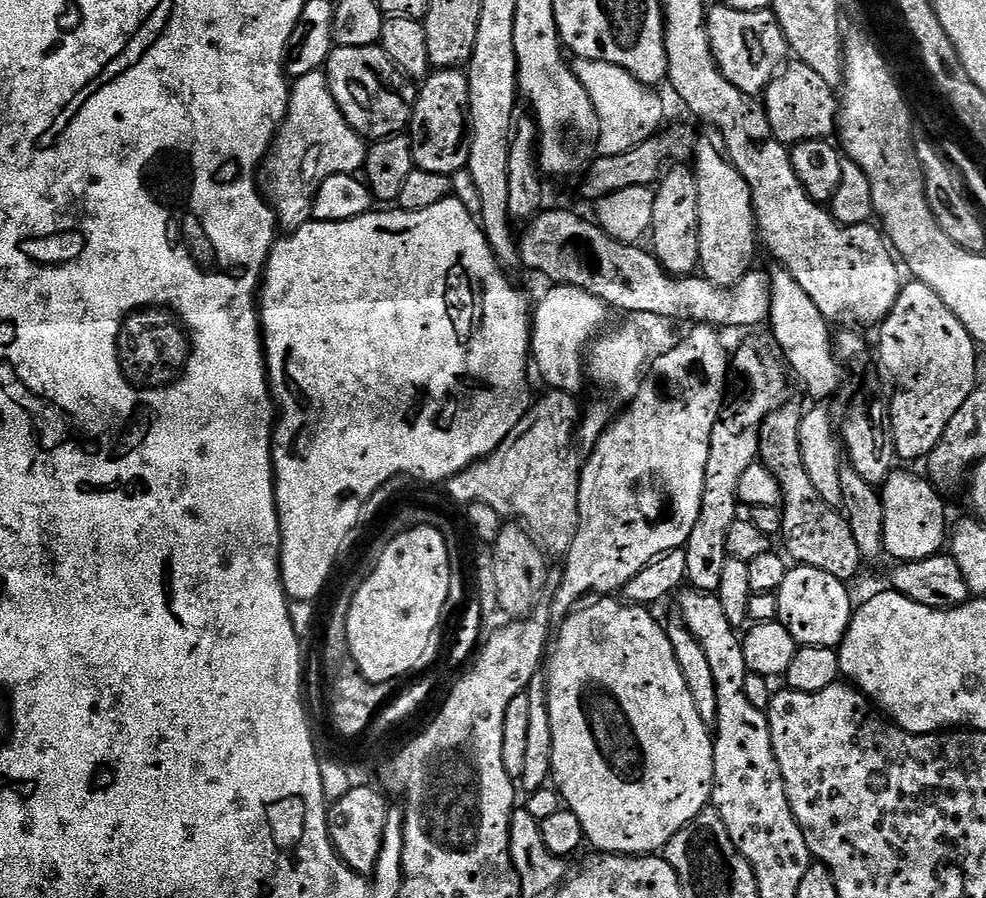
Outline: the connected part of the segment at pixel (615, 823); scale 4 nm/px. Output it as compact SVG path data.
M620 598L597 600L600 601L590 605L589 608L577 607L572 615L562 621L559 625L560 633L557 636L555 633L554 647L546 664L546 672L548 668L546 687L552 731L551 779L567 811L578 814L585 841L589 845L593 844L597 853L613 856L660 854L667 849L670 838L674 838L678 830L682 830L699 812L709 807L714 782L714 736L710 731L710 725L702 722L702 714L698 714L698 706L694 706L694 698L690 698L690 686L686 686L686 678L682 678L682 666L678 666L678 658L674 658L674 646L670 642L665 625L663 623L660 625L648 613L651 611L647 607L629 604Z

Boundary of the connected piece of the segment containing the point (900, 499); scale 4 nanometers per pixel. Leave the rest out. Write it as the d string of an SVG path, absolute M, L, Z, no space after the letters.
M896 470L882 485L884 550L896 562L925 560L937 555L950 536L950 523L944 513L945 497L923 475L920 476Z

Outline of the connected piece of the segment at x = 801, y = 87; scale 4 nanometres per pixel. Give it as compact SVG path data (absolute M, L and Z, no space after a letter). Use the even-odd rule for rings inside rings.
M789 63L762 96L773 138L789 146L811 140L828 140L831 132L833 135L837 131L840 119L841 101L836 91L816 71L810 70L810 66Z

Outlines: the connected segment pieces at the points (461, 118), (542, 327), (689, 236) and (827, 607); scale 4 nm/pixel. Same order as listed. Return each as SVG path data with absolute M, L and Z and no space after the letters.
M436 70L428 79L419 85L416 94L416 109L412 112L410 139L412 142L412 157L416 167L430 170L430 174L446 174L455 176L465 171L471 152L472 133L470 82L468 73L464 70Z
M552 286L549 289L544 301L534 308L530 345L534 368L544 375L549 389L576 394L584 384L584 376L586 380L586 353L601 335L600 327L607 322L610 309L598 298L577 288Z
M672 167L665 171L655 189L654 218L650 229L650 241L652 240L651 247L661 266L672 276L683 278L693 275L700 268L698 182L695 171L691 167Z
M805 564L789 567L786 579L776 593L779 623L790 630L797 645L836 648L844 640L852 621L854 603L848 588L845 581L834 578L834 574L826 574L826 570L814 570Z

